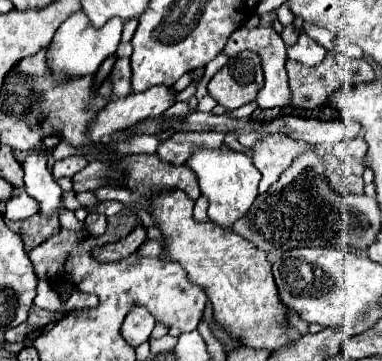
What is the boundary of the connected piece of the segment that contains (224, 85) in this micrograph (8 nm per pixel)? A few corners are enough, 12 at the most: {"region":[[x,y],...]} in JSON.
{"region":[[244,50],[208,82],[228,112],[256,98],[262,60]]}

